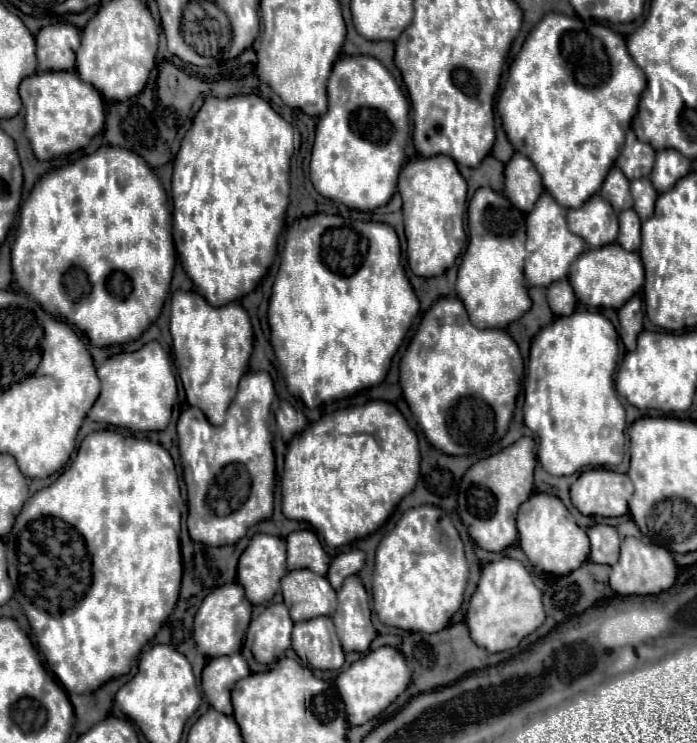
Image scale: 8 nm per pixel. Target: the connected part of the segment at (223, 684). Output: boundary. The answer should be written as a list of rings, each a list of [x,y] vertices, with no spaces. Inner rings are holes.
[[[225,655],[215,657],[205,665],[201,676],[201,690],[208,703],[211,703],[217,711],[231,715],[231,687],[249,675],[247,661],[243,655]]]

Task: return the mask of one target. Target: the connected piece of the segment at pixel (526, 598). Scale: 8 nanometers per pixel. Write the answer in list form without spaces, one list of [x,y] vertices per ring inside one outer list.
[[[503,557],[483,567],[477,591],[471,597],[465,619],[471,631],[471,639],[479,647],[487,649],[489,653],[513,649],[527,635],[531,635],[543,621],[545,621],[545,611],[541,603],[541,591],[535,587],[531,573],[525,569],[523,563]]]

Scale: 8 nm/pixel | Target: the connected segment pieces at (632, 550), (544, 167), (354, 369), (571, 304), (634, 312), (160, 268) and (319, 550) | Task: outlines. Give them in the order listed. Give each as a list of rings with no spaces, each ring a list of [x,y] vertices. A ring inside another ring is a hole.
[[[635,537],[623,539],[617,569],[623,573],[623,577],[609,577],[609,583],[619,595],[655,595],[669,589],[677,577],[677,565],[665,547],[655,543],[641,543]]]
[[[547,13],[527,35],[519,55],[511,63],[509,79],[497,99],[497,111],[511,145],[533,161],[535,169],[541,173],[543,187],[559,205],[581,207],[601,189],[607,171],[613,167],[645,85],[645,73],[629,57],[623,35],[601,25],[599,39],[587,31],[579,17]]]
[[[317,213],[288,228],[269,301],[269,325],[287,389],[309,409],[379,385],[417,311],[419,301],[401,267],[399,237],[391,225],[373,221],[345,223],[337,215]]]
[[[567,279],[557,281],[547,287],[547,301],[551,311],[561,317],[561,315],[571,315],[577,305],[577,297],[573,293],[573,287],[569,285]]]
[[[637,295],[631,297],[617,313],[619,313],[619,325],[621,325],[621,341],[627,351],[633,351],[637,335],[643,329],[641,299]]]
[[[101,147],[91,155],[85,155],[71,165],[65,165],[61,169],[45,173],[39,183],[33,187],[25,203],[21,205],[19,213],[19,227],[17,227],[17,237],[11,247],[11,266],[17,285],[35,301],[41,303],[41,307],[51,313],[65,317],[71,325],[75,325],[79,331],[83,331],[91,345],[95,347],[107,347],[107,345],[123,345],[129,341],[135,341],[161,313],[169,285],[171,285],[171,275],[175,267],[175,245],[173,245],[173,235],[171,235],[171,213],[167,207],[167,195],[153,173],[153,169],[145,163],[143,157],[129,149],[121,147]]]
[[[293,531],[287,535],[287,569],[311,569],[327,575],[329,557],[313,531]]]

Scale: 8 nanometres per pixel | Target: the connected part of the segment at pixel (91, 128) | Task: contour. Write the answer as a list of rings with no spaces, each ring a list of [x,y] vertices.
[[[45,71],[25,77],[19,85],[19,95],[25,107],[25,135],[39,161],[77,151],[103,129],[103,99],[75,71]]]

